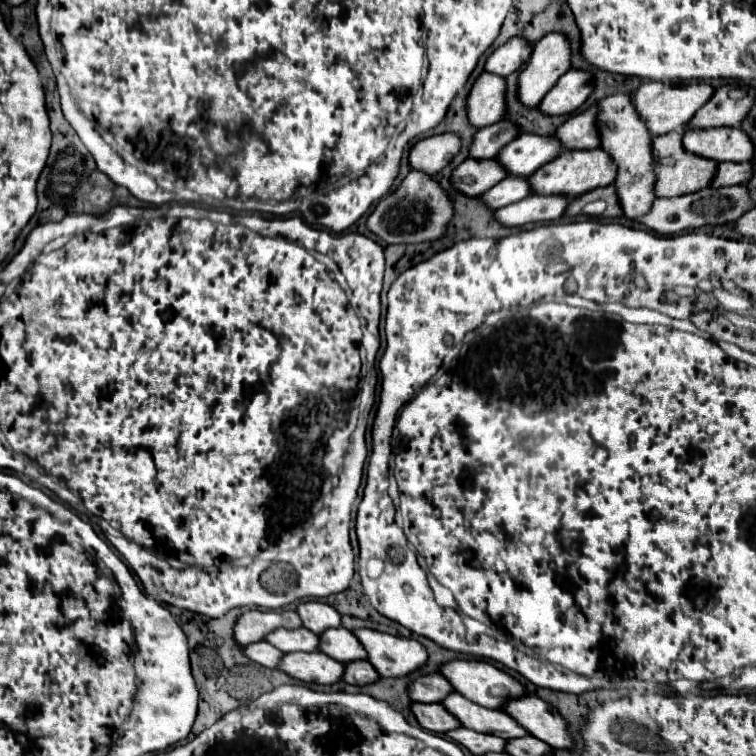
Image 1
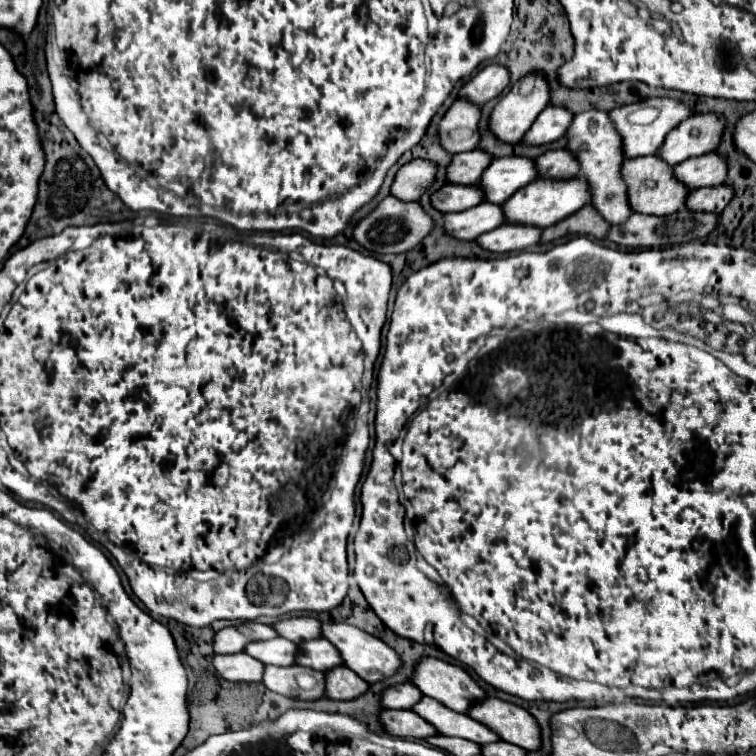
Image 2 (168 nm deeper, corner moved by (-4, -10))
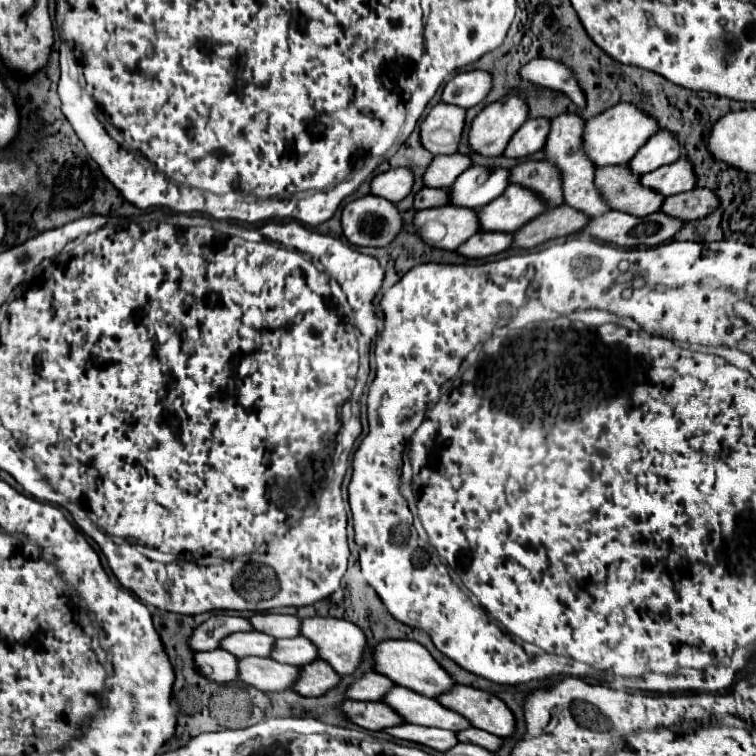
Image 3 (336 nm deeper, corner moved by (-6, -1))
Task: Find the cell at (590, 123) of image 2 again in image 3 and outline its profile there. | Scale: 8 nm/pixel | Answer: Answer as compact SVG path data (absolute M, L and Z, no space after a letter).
M564 113L556 119L552 119L550 133L544 143L544 155L546 155L546 161L550 161L562 175L564 203L588 217L598 217L608 211L608 205L602 199L602 195L596 191L596 185L592 183L594 165L588 161L588 157L582 151L582 131L584 131L584 121L578 115Z

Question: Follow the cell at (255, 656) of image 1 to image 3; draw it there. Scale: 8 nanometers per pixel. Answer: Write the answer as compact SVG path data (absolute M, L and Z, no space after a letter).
M224 649L202 651L194 655L196 669L216 683L230 683L238 675L238 659Z

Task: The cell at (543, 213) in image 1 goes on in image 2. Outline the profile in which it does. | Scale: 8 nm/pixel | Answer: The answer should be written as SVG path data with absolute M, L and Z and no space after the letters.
M502 224L502 228L494 228L482 236L478 236L478 244L492 252L514 252L534 246L540 240L542 228L528 224Z

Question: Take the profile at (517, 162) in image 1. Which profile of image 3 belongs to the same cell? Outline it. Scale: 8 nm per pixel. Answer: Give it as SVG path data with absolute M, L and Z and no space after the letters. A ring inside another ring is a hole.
M470 167L450 187L452 199L448 203L480 209L498 195L502 195L506 187L508 187L508 169ZM480 175L484 175L482 181L478 181Z

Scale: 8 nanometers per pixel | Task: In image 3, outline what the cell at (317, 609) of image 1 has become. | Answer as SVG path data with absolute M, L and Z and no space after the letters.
M256 613L250 617L254 631L272 635L274 639L296 637L300 635L300 619L292 615L276 615L276 613Z

